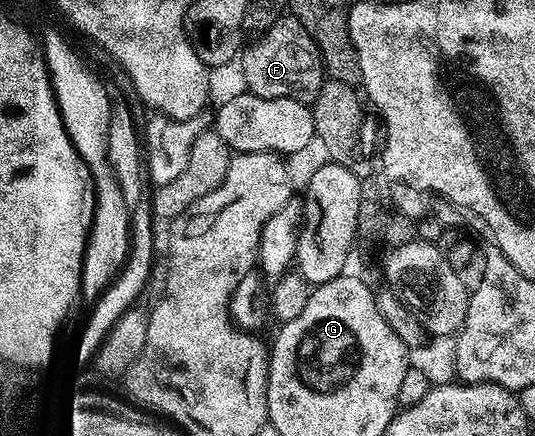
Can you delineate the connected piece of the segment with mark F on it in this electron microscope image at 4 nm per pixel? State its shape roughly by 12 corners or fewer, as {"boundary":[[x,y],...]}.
{"boundary":[[281,17],[239,63],[248,93],[316,98],[315,40]]}

